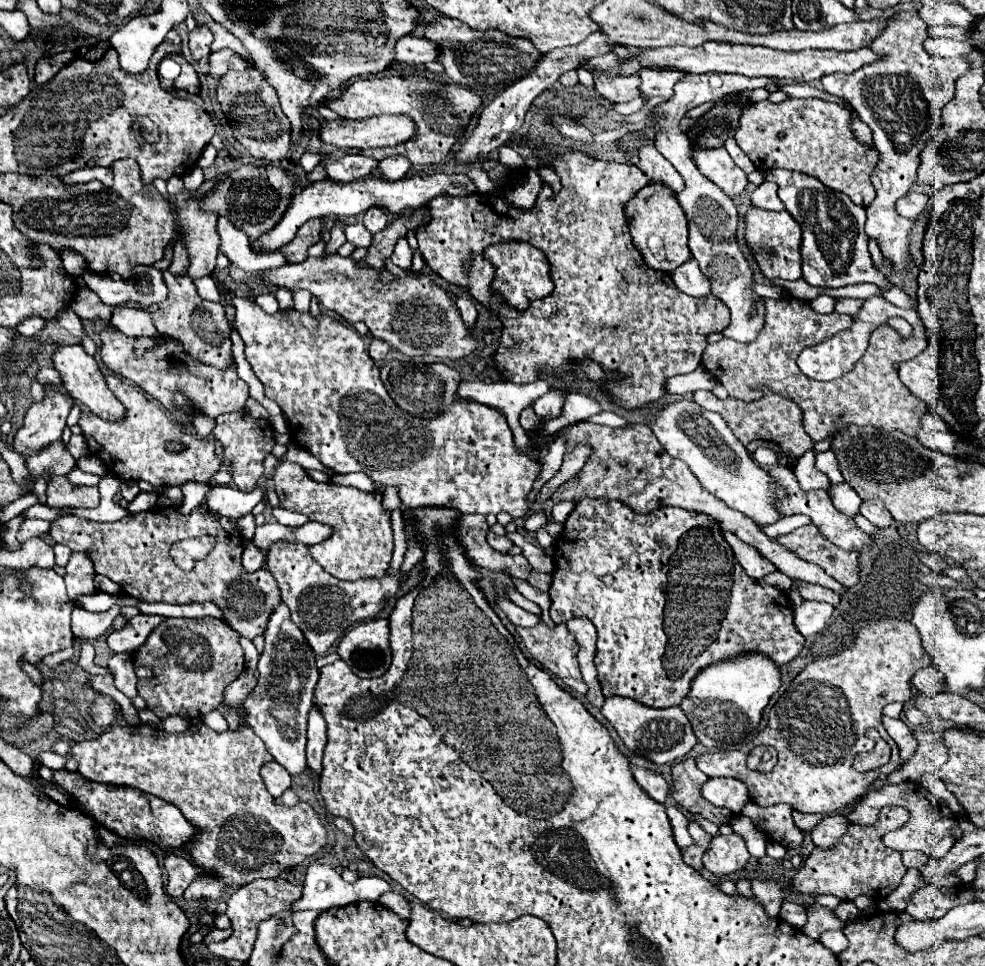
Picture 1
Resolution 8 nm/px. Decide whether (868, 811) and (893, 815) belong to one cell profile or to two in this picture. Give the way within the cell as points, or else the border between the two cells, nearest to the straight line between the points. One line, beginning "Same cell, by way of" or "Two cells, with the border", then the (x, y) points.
Two cells, with the border (849, 824), (869, 826), (876, 824), (879, 813), (885, 807), (901, 806), (907, 808), (909, 822), (900, 829), (888, 832), (884, 836), (884, 842)

